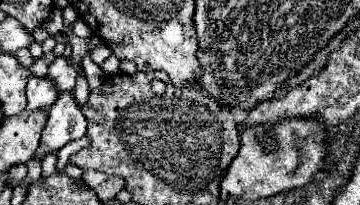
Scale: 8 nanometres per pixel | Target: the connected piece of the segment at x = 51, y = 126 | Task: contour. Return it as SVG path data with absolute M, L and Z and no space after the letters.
M72 90L60 92L58 100L50 106L50 116L42 132L42 140L36 156L42 158L52 150L62 148L66 142L82 138L86 134L86 128L88 122L74 100L74 92Z

